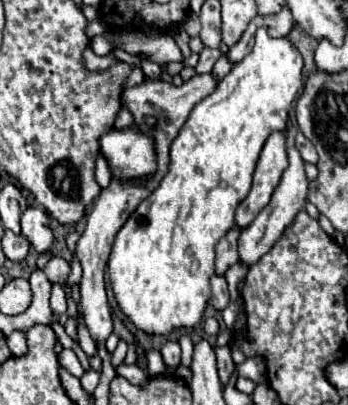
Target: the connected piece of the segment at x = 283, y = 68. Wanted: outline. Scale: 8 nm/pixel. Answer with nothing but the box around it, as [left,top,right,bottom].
[107,29,303,335]

